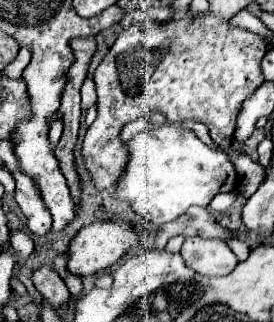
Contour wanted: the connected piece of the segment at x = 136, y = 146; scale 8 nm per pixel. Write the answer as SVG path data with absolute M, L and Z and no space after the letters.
M164 124L146 128L126 144L128 162L112 188L116 200L124 200L130 208L152 224L166 224L184 214L190 206L208 206L218 192L238 186L238 174L224 152L208 148L192 130L184 126Z

